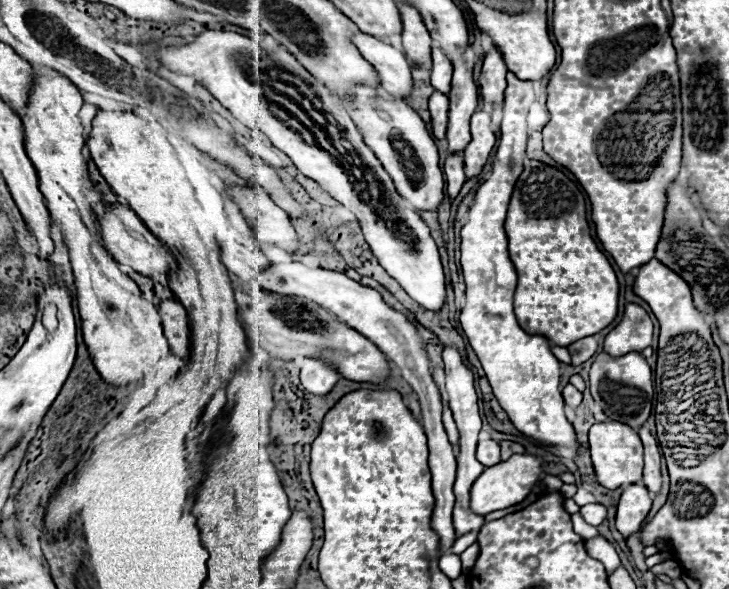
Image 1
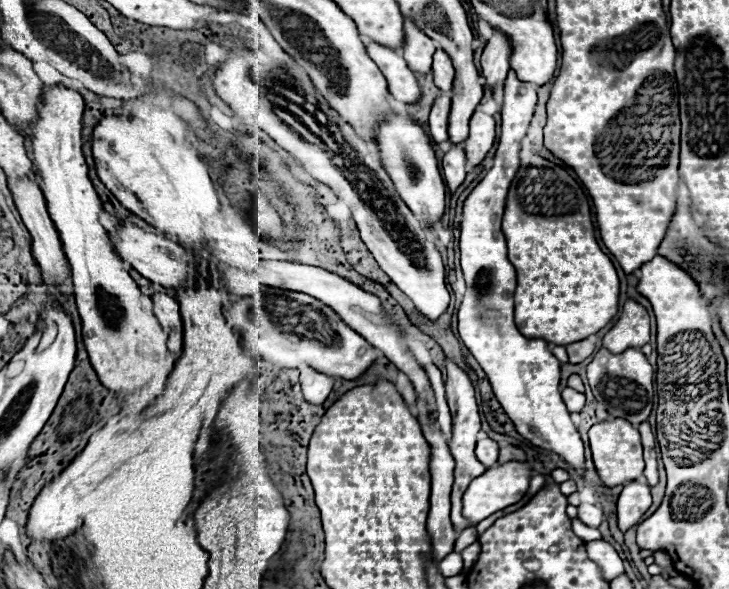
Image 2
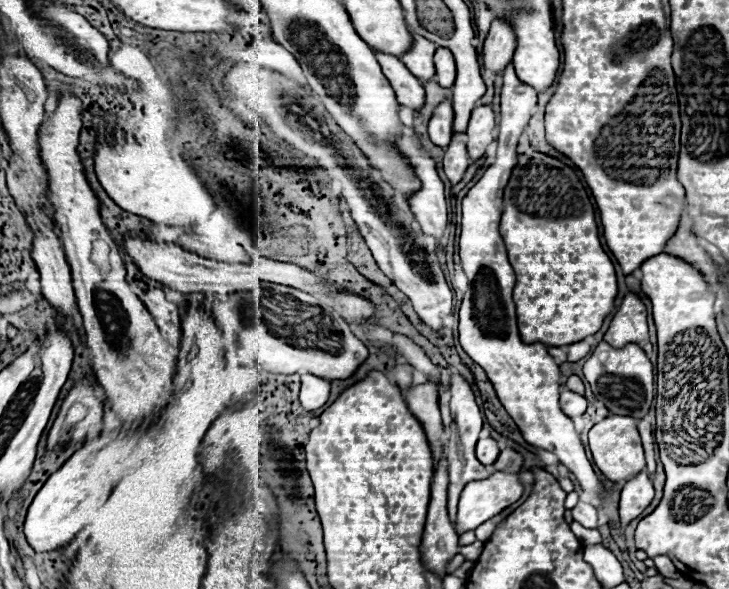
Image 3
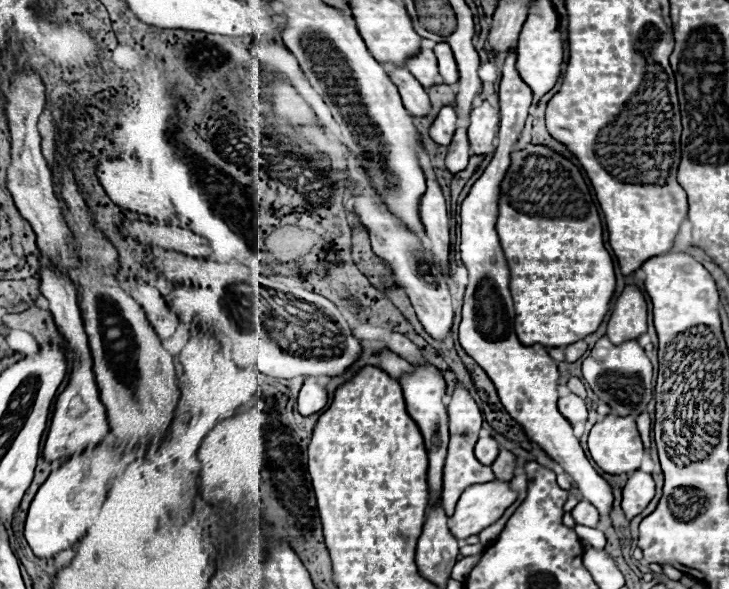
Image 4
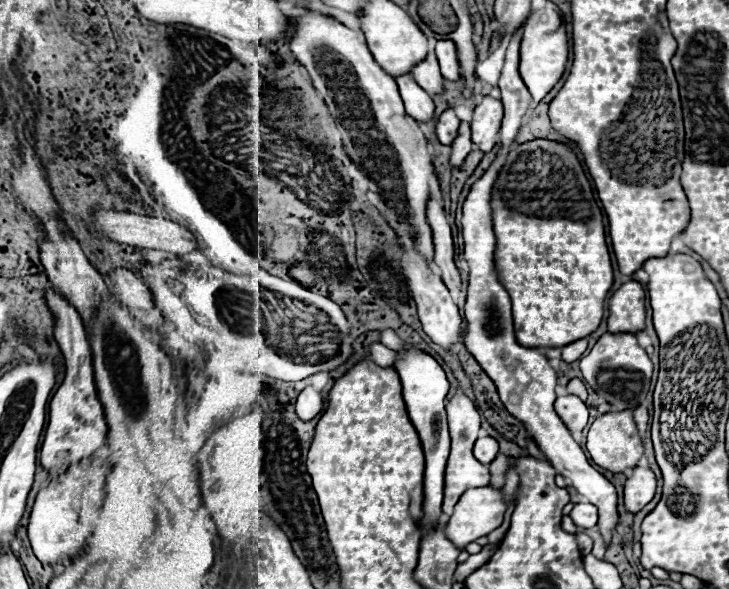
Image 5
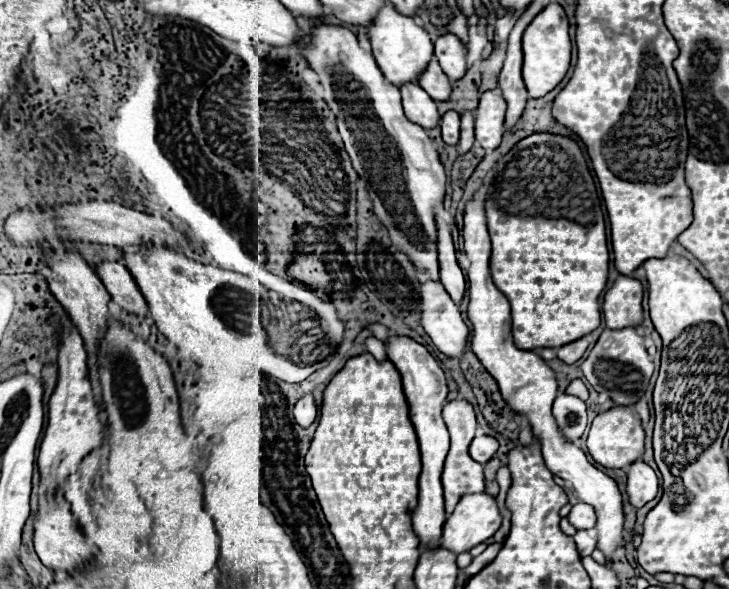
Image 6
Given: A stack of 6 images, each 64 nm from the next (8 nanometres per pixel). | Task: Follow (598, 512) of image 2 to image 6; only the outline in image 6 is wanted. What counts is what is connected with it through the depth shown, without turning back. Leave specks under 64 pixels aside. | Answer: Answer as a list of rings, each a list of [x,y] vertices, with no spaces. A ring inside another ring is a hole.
[[[578,502],[578,504],[572,506],[572,510],[568,514],[568,520],[576,530],[590,530],[590,528],[596,526],[596,512],[590,504]]]

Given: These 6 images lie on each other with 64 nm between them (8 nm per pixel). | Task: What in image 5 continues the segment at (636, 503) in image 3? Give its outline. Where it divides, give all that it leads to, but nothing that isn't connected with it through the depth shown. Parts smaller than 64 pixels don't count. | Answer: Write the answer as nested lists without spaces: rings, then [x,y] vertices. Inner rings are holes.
[[[636,466],[624,486],[624,506],[628,512],[640,512],[656,492],[656,476],[652,470]]]

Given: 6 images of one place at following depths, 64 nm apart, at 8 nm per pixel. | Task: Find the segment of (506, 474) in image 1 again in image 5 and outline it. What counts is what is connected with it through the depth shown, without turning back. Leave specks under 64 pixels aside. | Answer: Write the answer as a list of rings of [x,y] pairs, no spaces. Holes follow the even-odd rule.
[[[470,488],[458,500],[454,514],[448,520],[446,536],[458,546],[474,542],[480,536],[486,536],[502,524],[502,516],[508,504],[502,496],[502,490],[496,488]]]

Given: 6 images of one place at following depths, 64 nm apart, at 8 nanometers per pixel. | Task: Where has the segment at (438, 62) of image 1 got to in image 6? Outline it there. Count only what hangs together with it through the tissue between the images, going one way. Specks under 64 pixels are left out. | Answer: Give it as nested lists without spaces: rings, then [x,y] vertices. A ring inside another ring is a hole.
[[[446,34],[446,36],[440,36],[434,46],[436,46],[434,54],[442,70],[446,72],[446,76],[450,76],[452,82],[460,80],[468,70],[466,48],[462,46],[462,42],[454,34]]]

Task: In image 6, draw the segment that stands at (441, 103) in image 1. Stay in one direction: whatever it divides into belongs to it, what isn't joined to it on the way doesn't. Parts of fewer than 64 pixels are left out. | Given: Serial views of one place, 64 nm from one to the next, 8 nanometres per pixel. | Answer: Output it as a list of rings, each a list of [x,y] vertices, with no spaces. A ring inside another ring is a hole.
[[[446,112],[440,122],[442,128],[442,140],[450,146],[458,144],[460,138],[460,114],[458,112]]]

